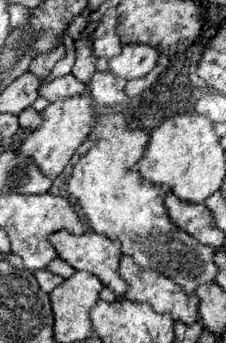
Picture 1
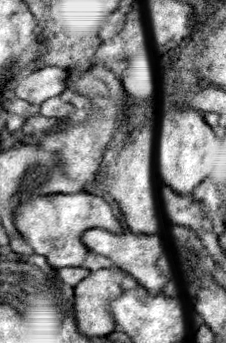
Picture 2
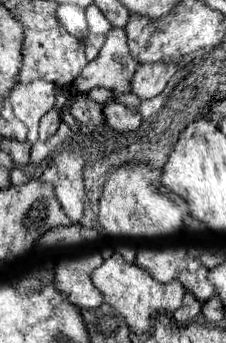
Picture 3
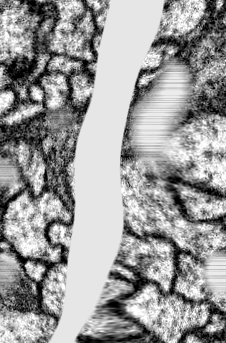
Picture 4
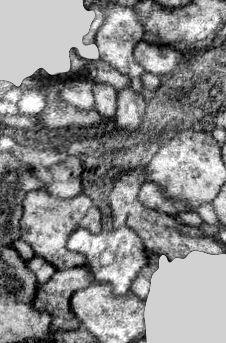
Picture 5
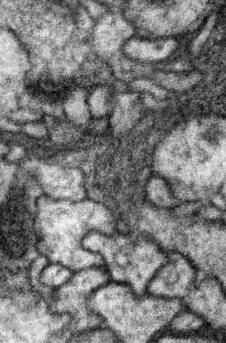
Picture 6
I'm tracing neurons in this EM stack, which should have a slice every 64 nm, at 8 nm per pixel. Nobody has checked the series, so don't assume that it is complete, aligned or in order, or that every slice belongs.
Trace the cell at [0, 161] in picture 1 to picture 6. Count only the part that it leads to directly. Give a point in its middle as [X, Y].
[7, 229]

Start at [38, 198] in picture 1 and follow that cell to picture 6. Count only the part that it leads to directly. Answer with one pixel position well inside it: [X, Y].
[62, 224]

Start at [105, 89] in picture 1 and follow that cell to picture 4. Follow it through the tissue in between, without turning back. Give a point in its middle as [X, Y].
[84, 87]

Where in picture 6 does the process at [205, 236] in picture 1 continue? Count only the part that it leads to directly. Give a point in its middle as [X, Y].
[157, 192]

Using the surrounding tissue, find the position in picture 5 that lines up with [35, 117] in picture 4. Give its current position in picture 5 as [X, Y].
[71, 117]

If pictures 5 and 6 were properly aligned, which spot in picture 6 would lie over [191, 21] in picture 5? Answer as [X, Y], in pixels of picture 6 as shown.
[179, 7]

